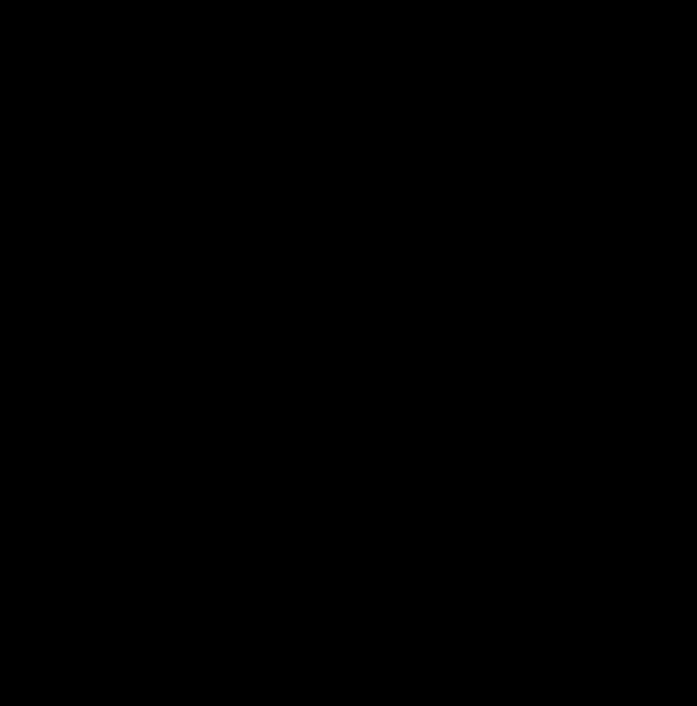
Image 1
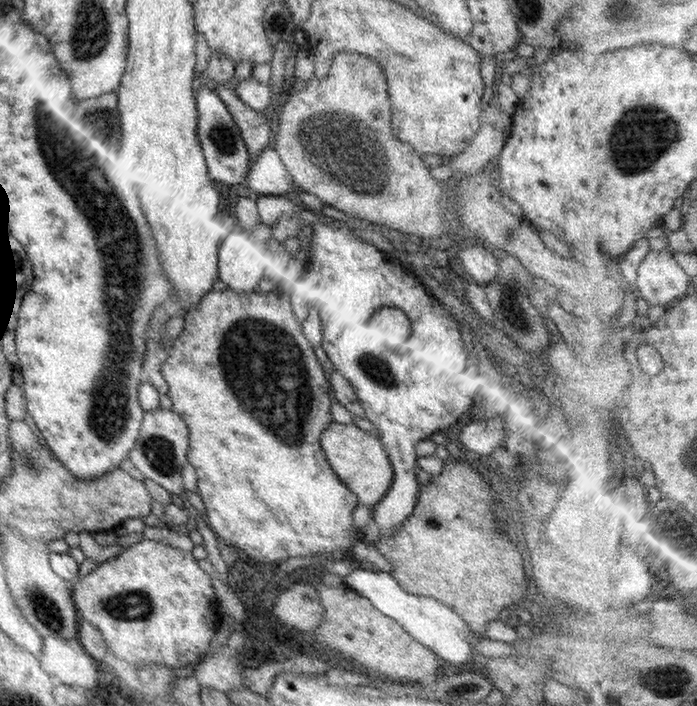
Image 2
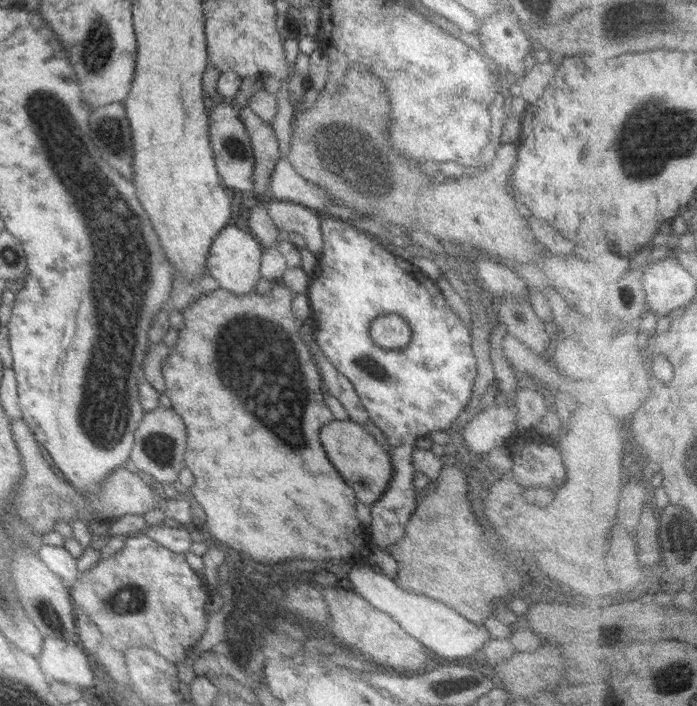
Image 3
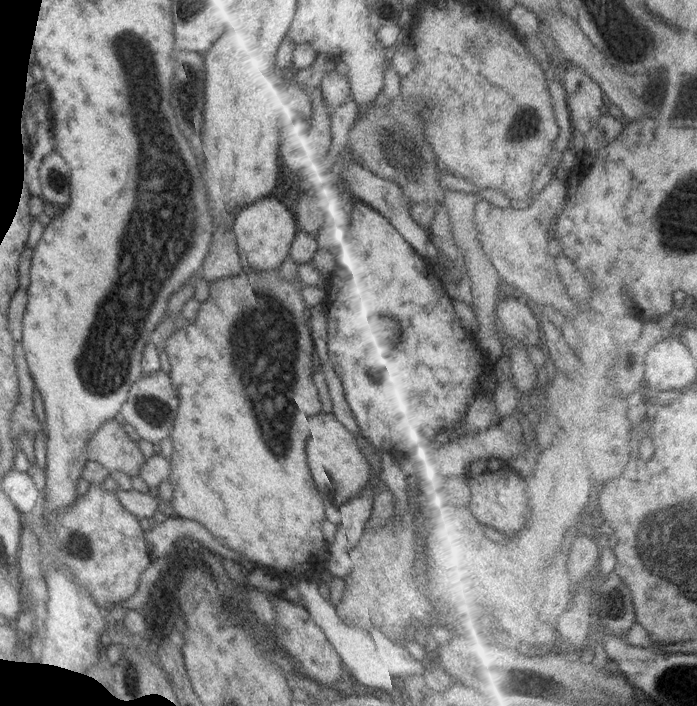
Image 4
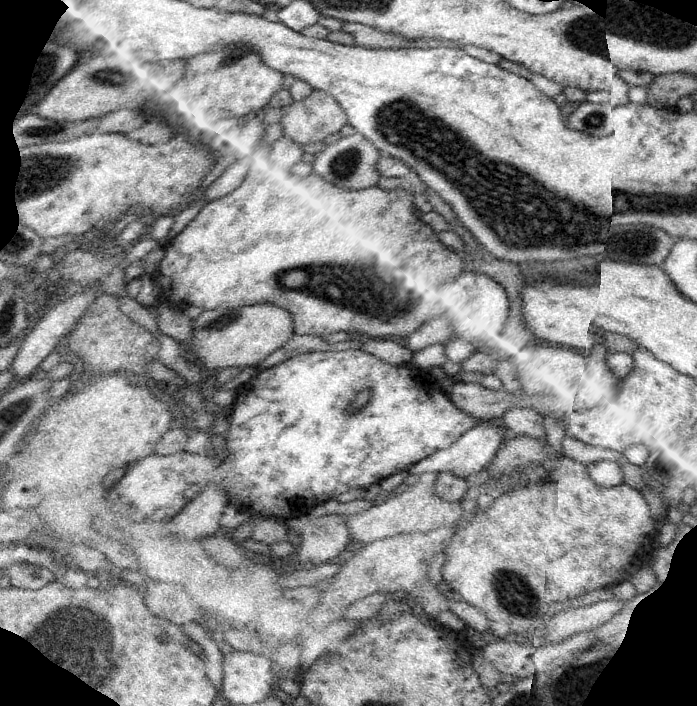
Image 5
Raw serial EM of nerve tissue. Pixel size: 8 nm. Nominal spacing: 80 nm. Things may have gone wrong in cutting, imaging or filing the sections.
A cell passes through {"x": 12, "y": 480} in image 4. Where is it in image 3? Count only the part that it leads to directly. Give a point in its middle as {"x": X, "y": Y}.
{"x": 57, "y": 560}

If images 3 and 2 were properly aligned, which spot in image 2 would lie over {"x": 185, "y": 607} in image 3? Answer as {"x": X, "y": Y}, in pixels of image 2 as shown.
{"x": 191, "y": 611}

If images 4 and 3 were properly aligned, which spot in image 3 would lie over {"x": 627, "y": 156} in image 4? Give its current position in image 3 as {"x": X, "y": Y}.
{"x": 571, "y": 100}

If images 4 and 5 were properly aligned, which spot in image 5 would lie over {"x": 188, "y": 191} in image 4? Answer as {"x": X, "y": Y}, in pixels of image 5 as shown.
{"x": 553, "y": 244}

